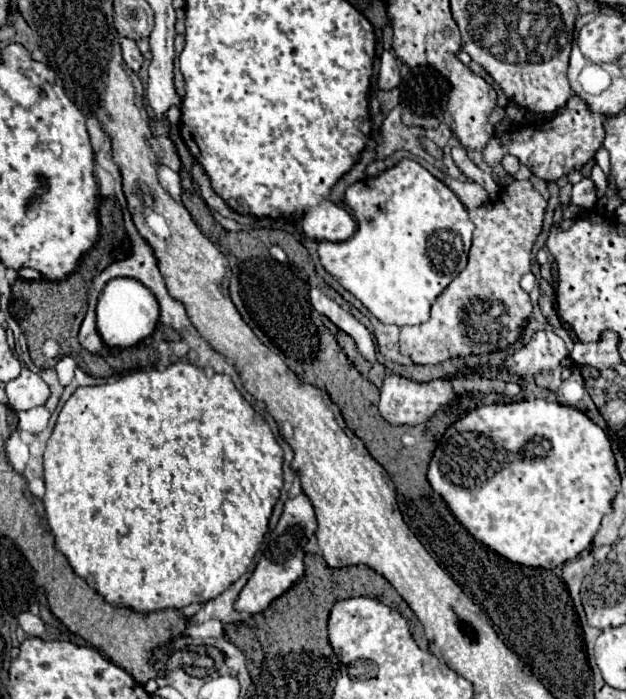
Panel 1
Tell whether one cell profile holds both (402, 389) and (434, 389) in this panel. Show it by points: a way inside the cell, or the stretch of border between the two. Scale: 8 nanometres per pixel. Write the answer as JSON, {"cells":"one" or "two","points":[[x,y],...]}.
{"cells":"one","points":[[418,396]]}

